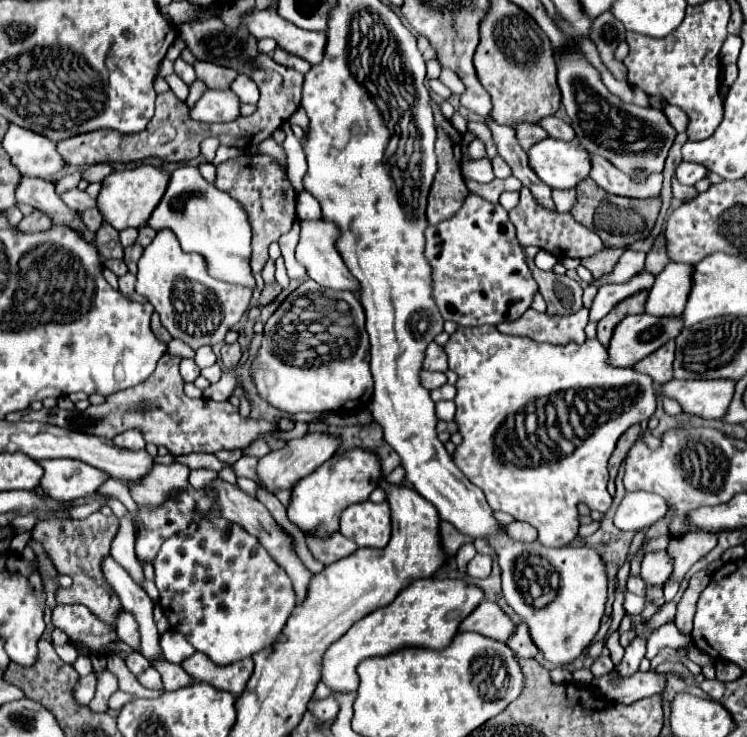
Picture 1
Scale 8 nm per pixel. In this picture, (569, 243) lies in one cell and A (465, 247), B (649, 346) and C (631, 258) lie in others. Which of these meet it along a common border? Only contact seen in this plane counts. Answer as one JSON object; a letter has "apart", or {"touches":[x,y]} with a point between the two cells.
{"A":{"touches":[515,230]},"B":"apart","C":"apart"}

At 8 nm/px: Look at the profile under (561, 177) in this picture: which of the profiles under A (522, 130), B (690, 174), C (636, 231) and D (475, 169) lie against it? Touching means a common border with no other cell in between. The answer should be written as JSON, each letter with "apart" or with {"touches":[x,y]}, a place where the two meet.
{"A":{"touches":[536,142]},"B":"apart","C":{"touches":[581,180]},"D":"apart"}

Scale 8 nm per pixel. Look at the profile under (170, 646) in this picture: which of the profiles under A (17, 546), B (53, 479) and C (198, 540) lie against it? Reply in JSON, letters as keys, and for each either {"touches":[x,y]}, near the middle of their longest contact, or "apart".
{"A":"apart","B":"apart","C":{"touches":[184,639]}}

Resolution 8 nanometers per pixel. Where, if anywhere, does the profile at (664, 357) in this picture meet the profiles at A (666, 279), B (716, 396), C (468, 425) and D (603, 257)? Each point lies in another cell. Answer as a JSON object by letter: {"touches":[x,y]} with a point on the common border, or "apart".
{"A":"apart","B":{"touches":[666,382]},"C":{"touches":[647,375]},"D":"apart"}

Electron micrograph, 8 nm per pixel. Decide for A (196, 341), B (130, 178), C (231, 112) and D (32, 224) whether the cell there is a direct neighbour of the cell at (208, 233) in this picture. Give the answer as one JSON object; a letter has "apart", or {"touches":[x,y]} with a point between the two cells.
{"A":{"touches":[203,261]},"B":{"touches":[160,199]},"C":"apart","D":"apart"}

